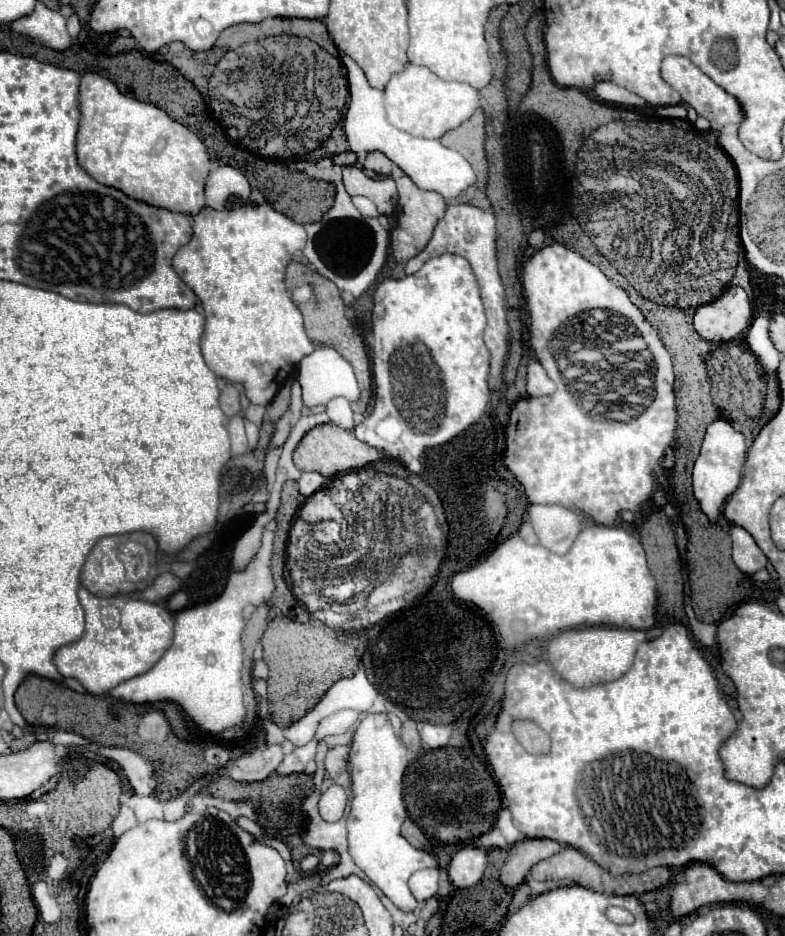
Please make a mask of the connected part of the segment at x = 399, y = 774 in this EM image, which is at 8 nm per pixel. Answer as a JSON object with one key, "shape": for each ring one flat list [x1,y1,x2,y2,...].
{"shape":[[367,714,361,724,355,730,355,738,351,744,349,752,349,762,351,762,351,778,353,778,353,800,351,800,351,810,347,816,347,830,349,830,349,854,355,860,355,864,367,874,367,878,403,912,413,912,417,908,417,900,407,888,407,878,415,870,423,868,437,868,437,858,431,852,421,852,413,848,401,834,399,828,403,820,407,818,407,810,403,800,403,776,405,768,409,764,407,758,407,748,403,742,395,736,391,722,387,714]]}

